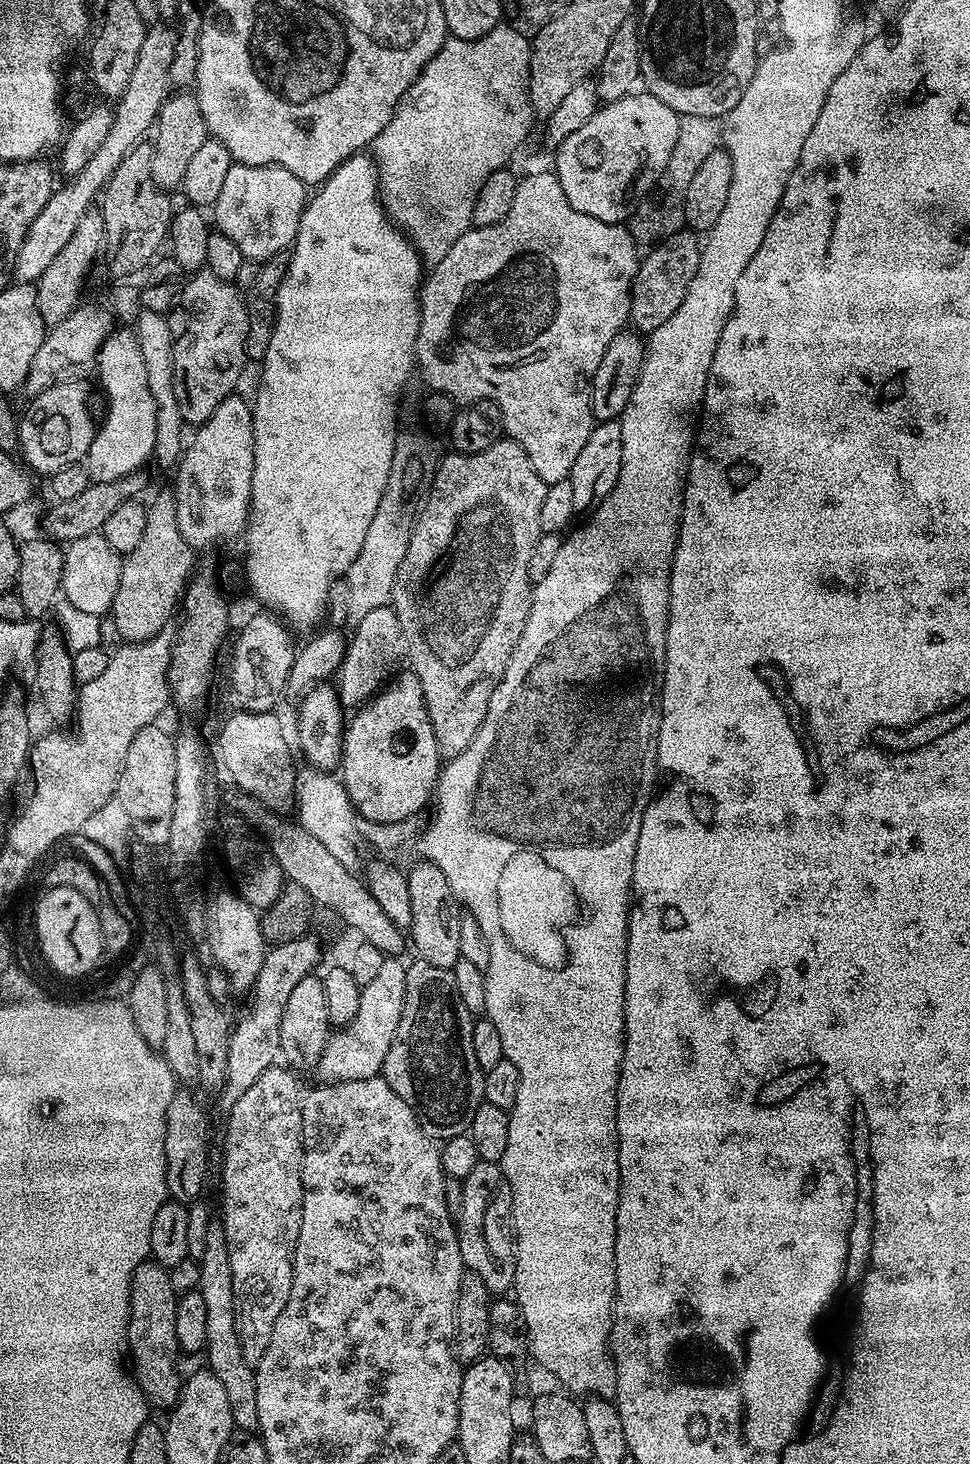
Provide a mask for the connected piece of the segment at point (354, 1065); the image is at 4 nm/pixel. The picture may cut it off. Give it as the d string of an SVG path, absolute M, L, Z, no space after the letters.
M386 958L382 962L378 975L360 989L358 1014L354 1016L354 1022L329 1035L326 1050L314 1069L323 1083L335 1084L338 1080L361 1080L381 1075L404 1009L408 970L405 961L402 961L400 958Z

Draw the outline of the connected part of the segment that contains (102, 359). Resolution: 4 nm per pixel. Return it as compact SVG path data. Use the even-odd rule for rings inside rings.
M113 331L100 348L98 369L104 396L108 399L108 417L99 421L96 437L90 442L86 457L88 472L96 472L97 484L134 476L147 460L153 459L158 434L158 414L150 382L146 380L146 361L136 341L135 331Z

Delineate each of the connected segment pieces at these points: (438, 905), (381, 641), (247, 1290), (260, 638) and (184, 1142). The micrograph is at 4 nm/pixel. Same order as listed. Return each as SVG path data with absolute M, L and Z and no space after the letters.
M419 862L406 875L410 890L413 924L410 929L410 944L416 947L415 955L419 959L430 962L430 966L438 966L451 970L460 961L459 924L462 908L456 895L450 890L450 882L438 866L431 862Z
M391 606L370 610L370 614L359 620L355 627L356 633L350 636L348 649L338 669L340 681L334 684L341 705L348 710L356 710L367 704L401 671L408 646L402 634L402 622L398 622L396 609Z
M273 1066L266 1070L266 1074L262 1074L262 1078L258 1078L258 1082L254 1086L250 1086L248 1095L243 1096L238 1106L234 1106L228 1124L228 1144L226 1143L226 1151L224 1153L224 1163L222 1171L224 1171L224 1213L222 1219L224 1221L224 1237L226 1238L226 1246L230 1254L230 1270L234 1274L234 1298L236 1299L236 1329L240 1335L240 1345L242 1346L242 1354L246 1358L246 1362L250 1365L257 1365L260 1359L266 1354L266 1346L270 1346L270 1334L274 1334L274 1322L278 1318L278 1314L282 1314L282 1310L286 1306L286 1302L290 1298L290 1290L292 1289L292 1259L296 1253L296 1243L298 1242L298 1230L302 1226L302 1198L304 1191L302 1190L302 1162L304 1161L304 1131L302 1130L302 1088L300 1092L300 1084L297 1073L289 1070L284 1066Z
M275 614L264 615L268 616L252 616L241 626L232 652L232 692L245 712L271 712L277 707L298 651L297 645L292 645L289 625Z
M184 1090L177 1091L170 1102L166 1122L166 1182L168 1195L177 1204L191 1206L201 1199L204 1183L208 1180L208 1116L204 1108Z

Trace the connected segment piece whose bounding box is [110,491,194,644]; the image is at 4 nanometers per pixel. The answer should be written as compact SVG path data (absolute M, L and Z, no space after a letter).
M171 491L160 492L153 498L152 504L147 505L146 531L134 546L132 552L127 553L122 560L122 578L118 582L118 594L114 594L110 621L116 627L116 632L121 641L129 644L141 644L165 631L169 627L168 619L172 611L177 611L178 601L183 597L186 585L193 575L192 556L194 549L182 538L182 530L178 530L178 510L176 509L176 497Z

